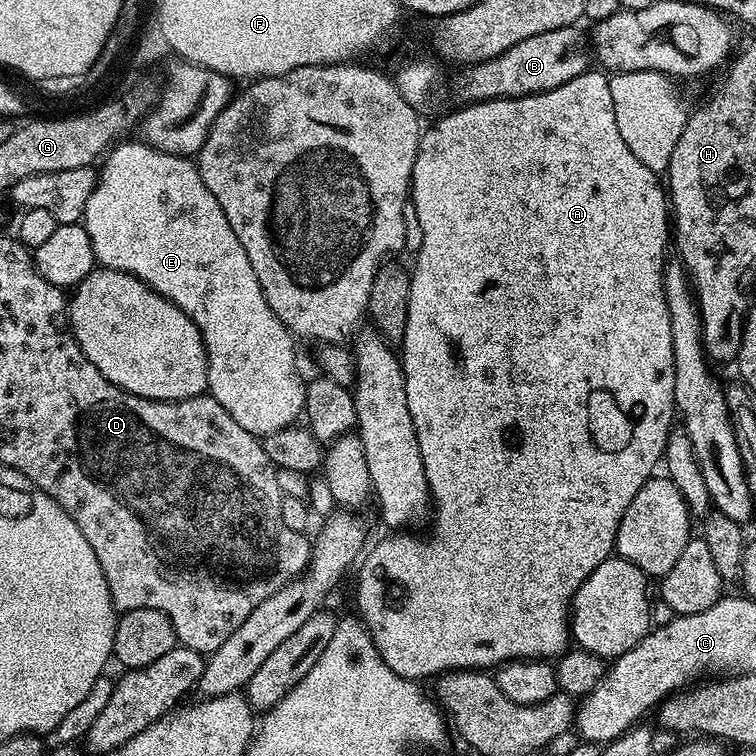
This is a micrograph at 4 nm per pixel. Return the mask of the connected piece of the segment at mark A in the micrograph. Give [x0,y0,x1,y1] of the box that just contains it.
[356,70,676,682]

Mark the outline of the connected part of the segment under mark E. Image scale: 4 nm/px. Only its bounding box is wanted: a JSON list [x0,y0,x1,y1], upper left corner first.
[82,139,306,438]

